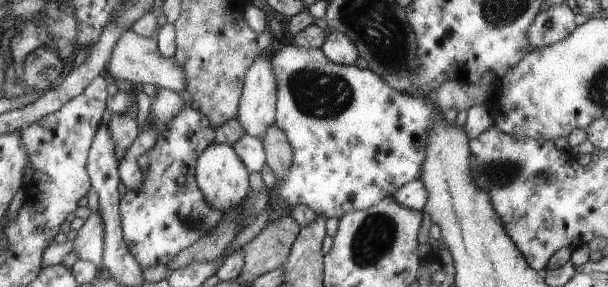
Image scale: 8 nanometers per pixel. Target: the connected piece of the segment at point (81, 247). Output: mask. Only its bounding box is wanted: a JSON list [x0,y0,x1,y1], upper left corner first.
[72,211,104,267]

